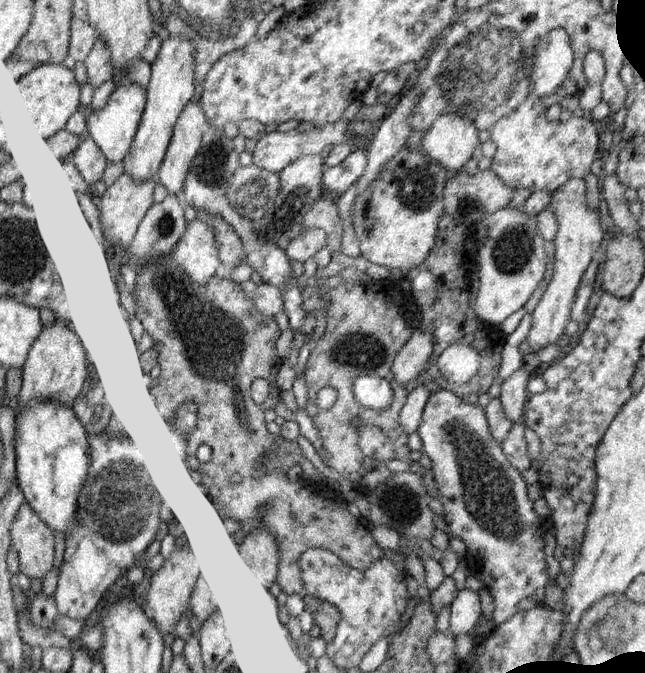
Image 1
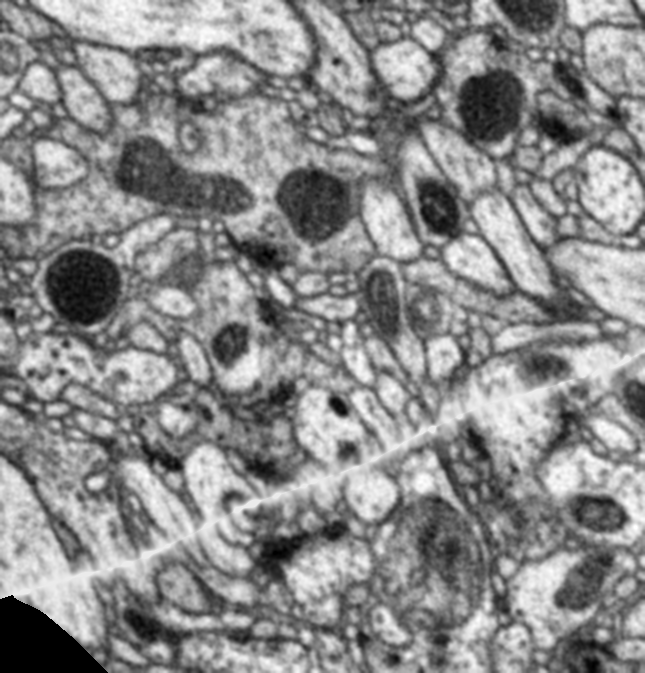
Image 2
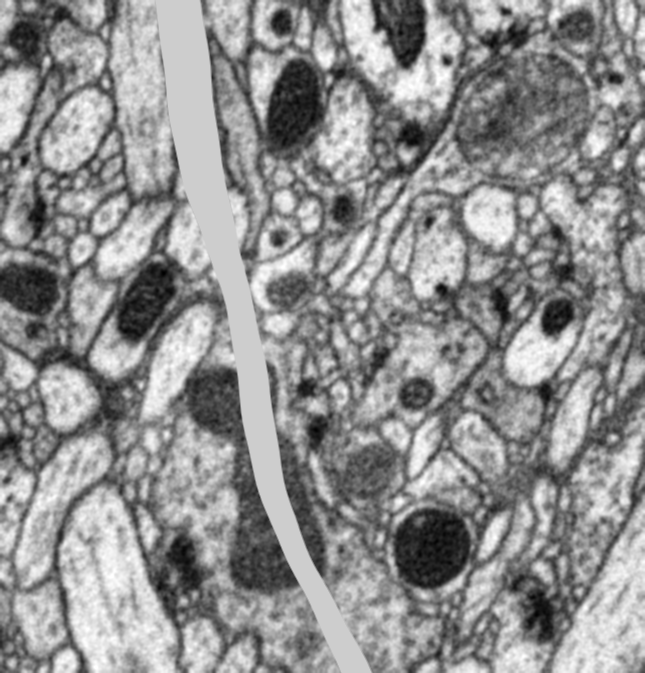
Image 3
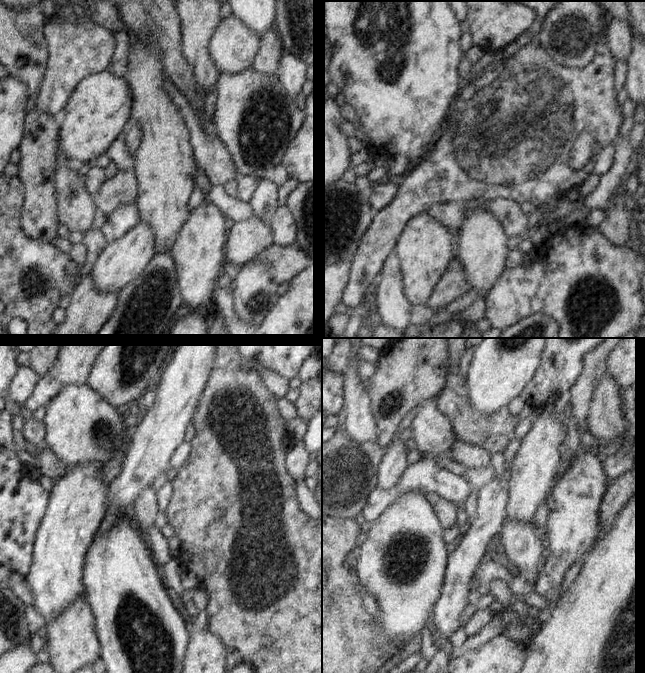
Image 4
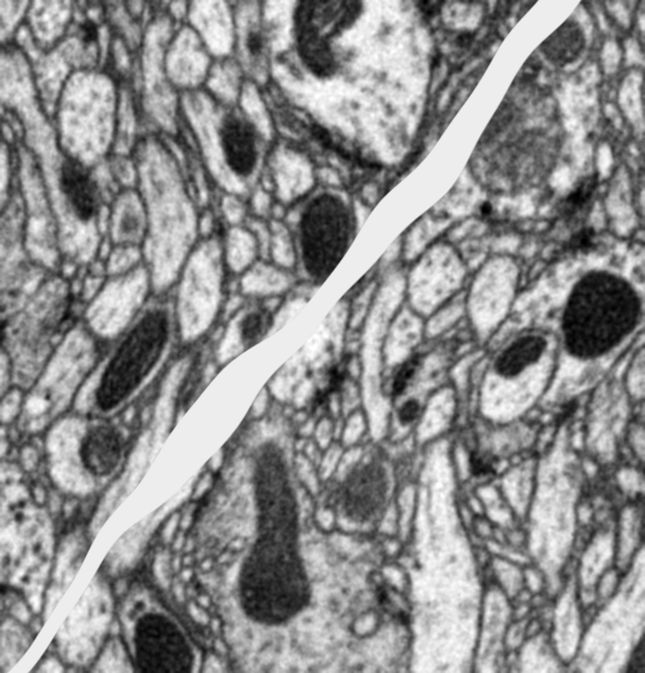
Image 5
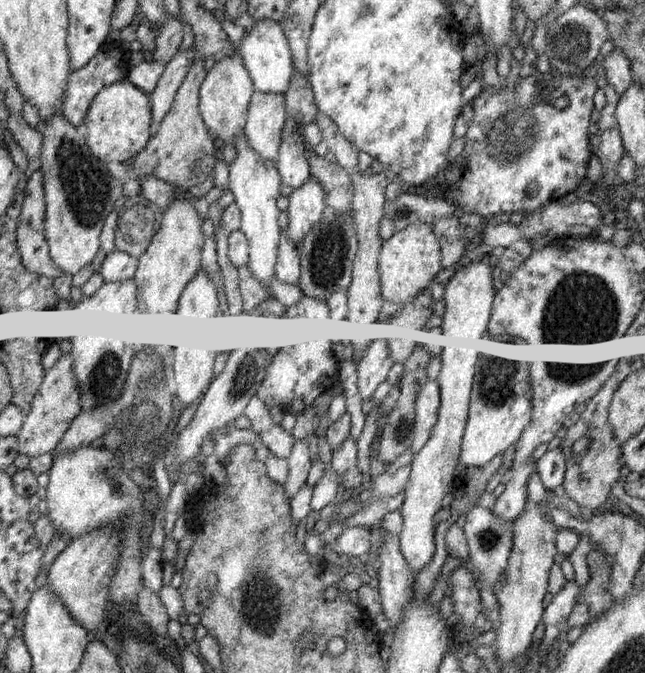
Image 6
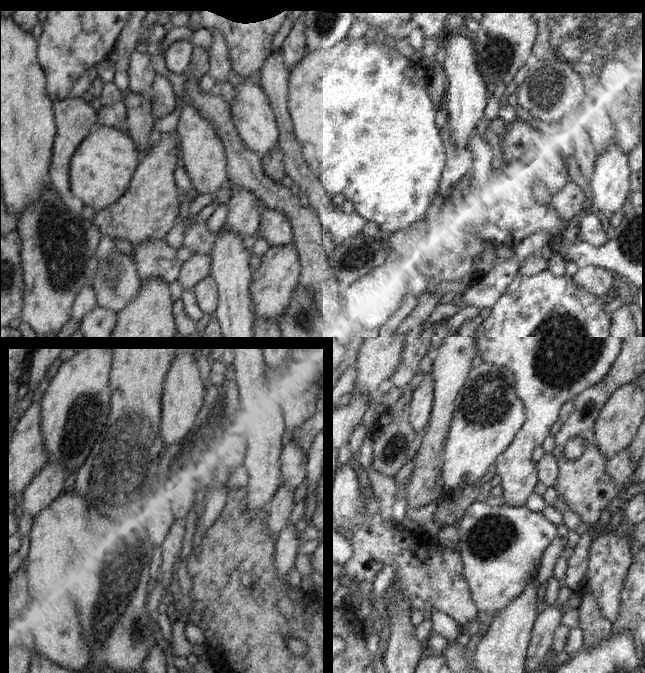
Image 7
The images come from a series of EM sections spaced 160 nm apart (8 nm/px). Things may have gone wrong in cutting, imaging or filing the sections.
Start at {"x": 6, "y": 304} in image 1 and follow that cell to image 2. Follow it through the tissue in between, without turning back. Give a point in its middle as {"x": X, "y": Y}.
{"x": 410, "y": 73}

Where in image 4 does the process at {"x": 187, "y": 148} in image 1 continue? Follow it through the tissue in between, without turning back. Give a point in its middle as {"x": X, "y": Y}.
{"x": 200, "y": 251}

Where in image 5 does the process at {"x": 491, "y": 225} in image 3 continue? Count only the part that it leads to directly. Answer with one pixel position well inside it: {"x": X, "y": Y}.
{"x": 493, "y": 290}

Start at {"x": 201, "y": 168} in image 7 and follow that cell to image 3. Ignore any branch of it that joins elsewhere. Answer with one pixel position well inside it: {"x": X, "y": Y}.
{"x": 274, "y": 21}

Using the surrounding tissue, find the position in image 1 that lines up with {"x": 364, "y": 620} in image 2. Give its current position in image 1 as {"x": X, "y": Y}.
{"x": 567, "y": 102}

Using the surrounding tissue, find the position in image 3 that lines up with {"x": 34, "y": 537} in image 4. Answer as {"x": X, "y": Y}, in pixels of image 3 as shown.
{"x": 18, "y": 533}

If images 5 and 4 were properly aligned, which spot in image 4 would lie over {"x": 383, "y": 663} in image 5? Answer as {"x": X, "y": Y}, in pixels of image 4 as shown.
{"x": 345, "y": 644}

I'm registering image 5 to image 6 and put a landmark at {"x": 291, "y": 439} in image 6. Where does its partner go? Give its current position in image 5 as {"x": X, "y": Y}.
{"x": 311, "y": 431}

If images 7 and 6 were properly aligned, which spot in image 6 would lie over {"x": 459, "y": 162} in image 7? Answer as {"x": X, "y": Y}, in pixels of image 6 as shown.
{"x": 492, "y": 120}

